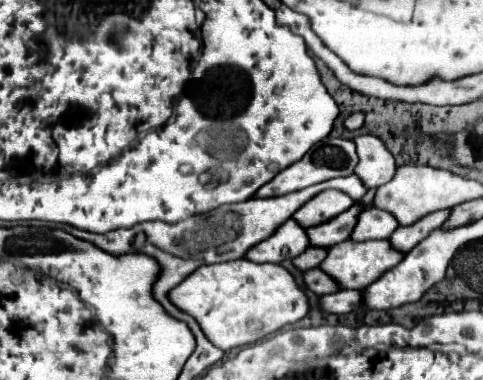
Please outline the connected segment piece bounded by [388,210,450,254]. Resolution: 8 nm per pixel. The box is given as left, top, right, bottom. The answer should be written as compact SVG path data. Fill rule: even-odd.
M438 210L438 212L432 212L428 216L424 216L422 220L418 220L416 224L412 226L400 226L396 228L396 232L388 238L388 242L392 244L392 248L396 248L396 252L408 252L412 250L420 240L424 240L432 230L440 228L446 218L448 218L450 210Z

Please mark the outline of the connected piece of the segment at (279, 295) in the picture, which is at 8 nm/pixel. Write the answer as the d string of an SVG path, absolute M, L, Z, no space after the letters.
M244 258L232 260L232 262L220 262L220 264L212 264L212 266L200 266L182 284L172 288L172 292L168 292L168 298L176 304L176 308L180 308L182 312L188 312L192 318L196 318L196 322L200 324L206 338L220 350L254 344L254 342L266 338L268 334L272 334L288 324L298 322L300 318L304 318L308 314L308 300L306 300L304 292L296 286L294 278L290 276L290 272L286 268L282 268L280 264L256 264L256 262L248 262Z

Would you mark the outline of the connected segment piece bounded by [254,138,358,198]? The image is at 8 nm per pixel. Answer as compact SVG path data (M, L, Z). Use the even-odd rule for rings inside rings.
M324 138L318 144L314 144L302 160L294 162L292 166L288 166L286 170L282 170L274 180L270 180L268 184L264 184L254 198L272 198L272 196L282 196L282 194L290 194L302 188L308 188L312 184L330 180L330 178L338 178L338 176L350 176L354 172L354 166L358 164L358 156L354 152L354 142L352 140L344 140L344 138Z

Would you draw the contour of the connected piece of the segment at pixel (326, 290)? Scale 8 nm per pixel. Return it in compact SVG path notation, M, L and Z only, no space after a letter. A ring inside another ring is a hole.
M314 268L314 270L306 270L304 272L304 284L308 290L312 290L314 294L318 296L324 296L324 294L334 294L338 292L338 284L328 276L324 274L320 268Z

